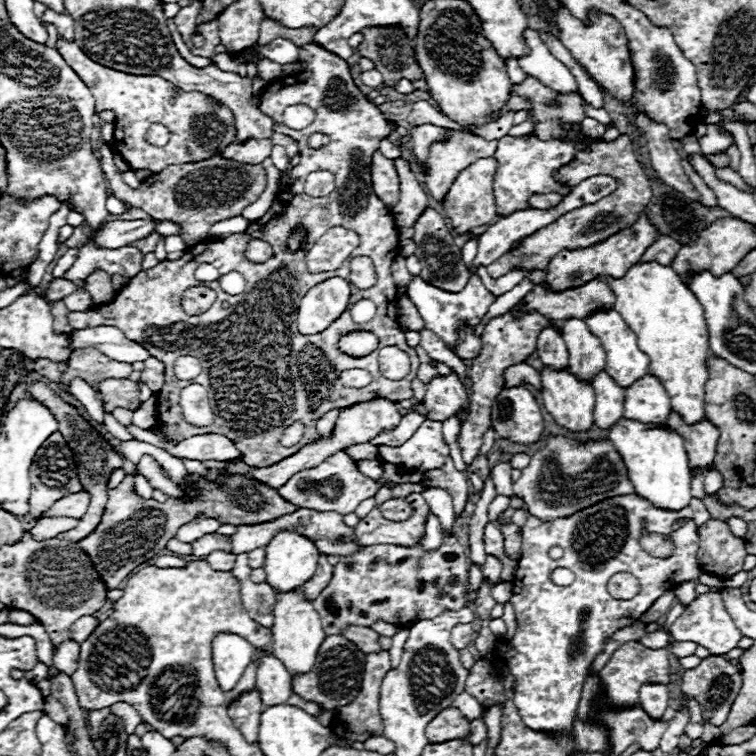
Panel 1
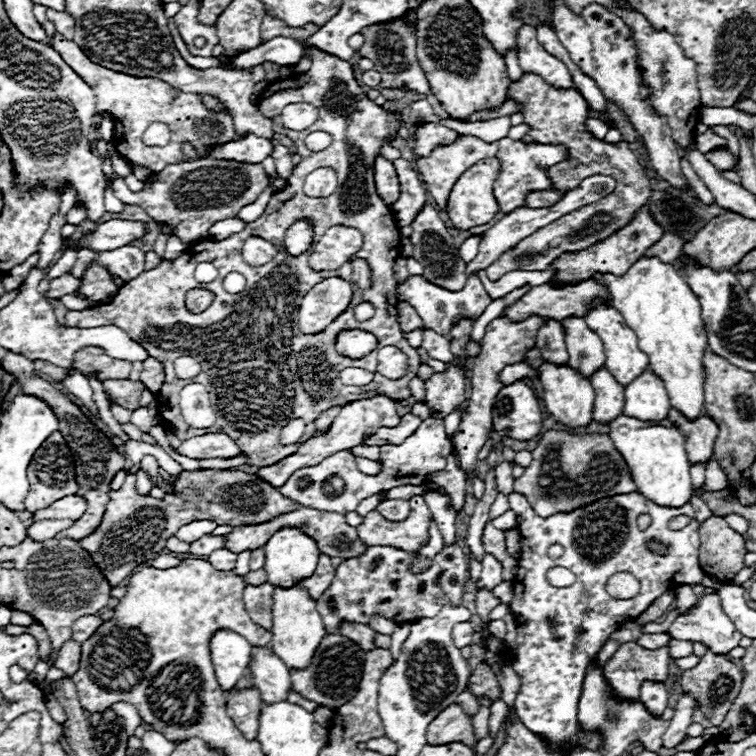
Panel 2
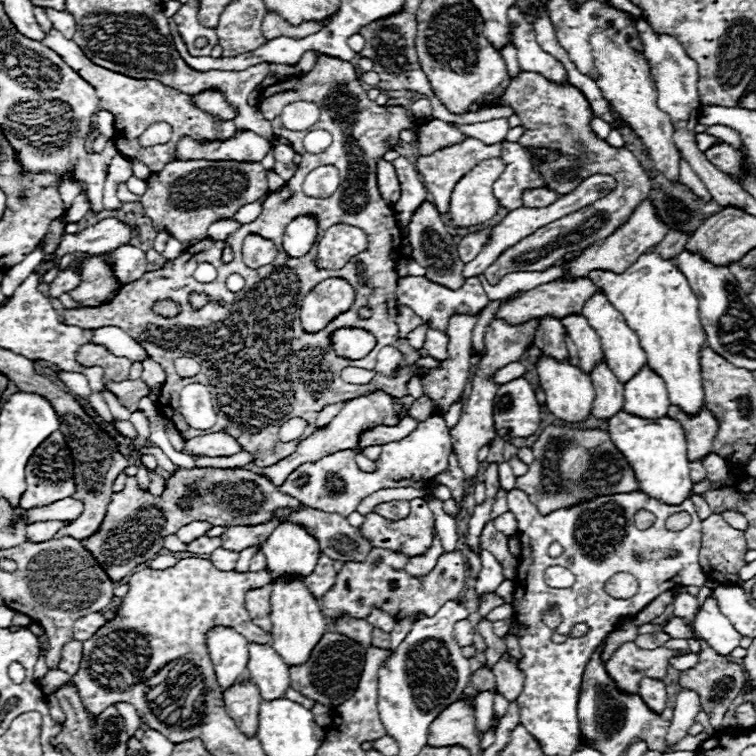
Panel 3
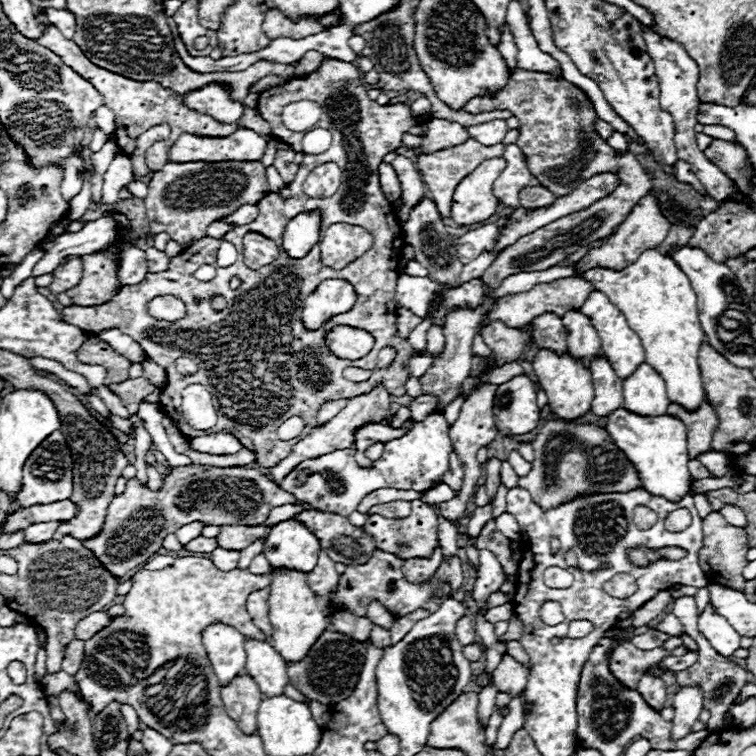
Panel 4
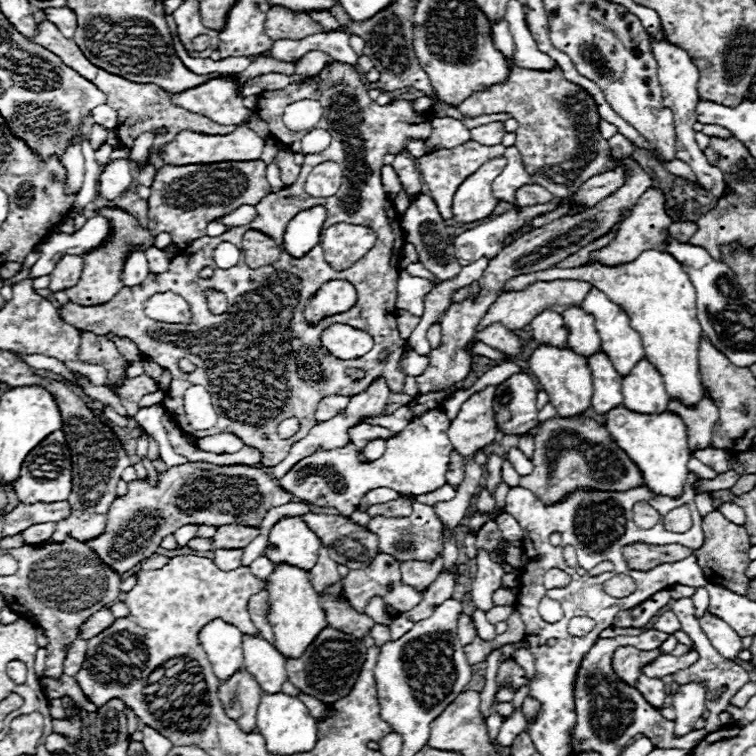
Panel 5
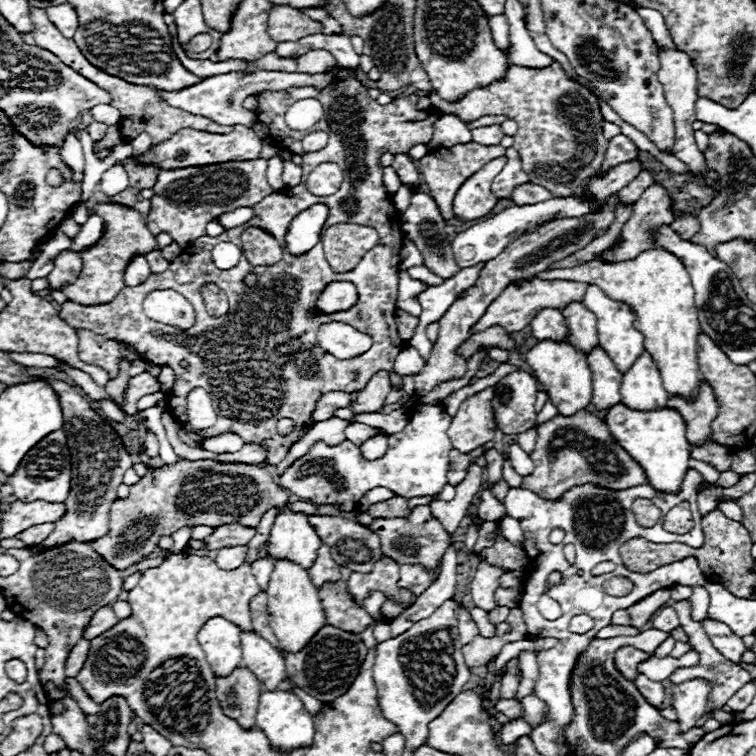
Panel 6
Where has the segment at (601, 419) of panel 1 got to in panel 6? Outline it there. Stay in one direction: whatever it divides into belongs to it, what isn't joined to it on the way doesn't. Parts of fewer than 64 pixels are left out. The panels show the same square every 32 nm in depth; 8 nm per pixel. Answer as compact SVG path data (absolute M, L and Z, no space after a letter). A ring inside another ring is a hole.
M598 346L588 354L588 364L592 370L592 404L596 410L608 410L622 400L620 382L622 374L616 370L610 356Z

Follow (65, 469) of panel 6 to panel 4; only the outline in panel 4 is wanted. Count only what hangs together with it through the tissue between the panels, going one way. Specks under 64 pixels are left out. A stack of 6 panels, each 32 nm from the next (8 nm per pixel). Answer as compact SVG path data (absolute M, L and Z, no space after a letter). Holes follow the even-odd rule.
M52 432L32 454L30 460L26 460L24 466L24 488L18 494L18 504L20 506L32 506L32 504L50 504L54 500L66 500L70 498L74 490L72 482L72 456L66 446L64 434Z

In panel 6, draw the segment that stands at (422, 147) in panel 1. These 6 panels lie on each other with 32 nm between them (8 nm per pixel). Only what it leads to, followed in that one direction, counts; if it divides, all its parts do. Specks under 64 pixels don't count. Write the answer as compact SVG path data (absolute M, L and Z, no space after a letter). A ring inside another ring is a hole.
M446 114L446 116L442 116L434 122L432 140L426 146L432 146L430 150L450 148L450 146L464 144L464 142L470 142L470 140L472 140L472 136L470 136L470 130L466 128L466 124L460 118Z

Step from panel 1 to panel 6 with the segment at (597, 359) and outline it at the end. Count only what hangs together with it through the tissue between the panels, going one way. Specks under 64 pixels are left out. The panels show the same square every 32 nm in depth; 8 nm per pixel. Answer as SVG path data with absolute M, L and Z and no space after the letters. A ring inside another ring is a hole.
M572 302L564 310L564 320L568 324L568 340L570 344L588 354L598 346L598 334L596 334L596 316L584 308L582 302Z

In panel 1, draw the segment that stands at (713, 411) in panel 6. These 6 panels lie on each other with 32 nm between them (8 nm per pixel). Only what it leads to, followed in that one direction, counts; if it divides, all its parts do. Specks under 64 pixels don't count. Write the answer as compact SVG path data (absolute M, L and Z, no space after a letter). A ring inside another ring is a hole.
M672 412L668 416L668 426L684 438L690 468L710 470L714 464L716 446L718 446L718 438L720 438L718 428L714 428L708 420L686 426L676 412Z

